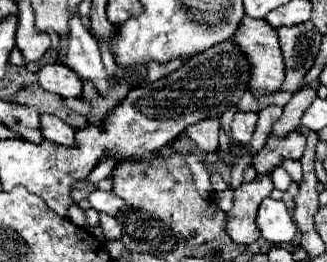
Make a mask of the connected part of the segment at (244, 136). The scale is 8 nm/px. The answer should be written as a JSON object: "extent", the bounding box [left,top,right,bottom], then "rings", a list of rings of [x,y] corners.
{"extent":[232,111,258,145],"rings":[[[238,111],[234,115],[234,121],[232,121],[232,137],[242,143],[242,145],[248,145],[252,141],[252,135],[254,135],[254,127],[256,127],[256,121],[258,121],[258,113],[242,113]]]}

